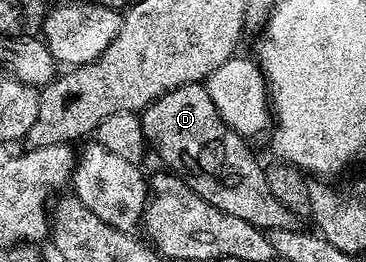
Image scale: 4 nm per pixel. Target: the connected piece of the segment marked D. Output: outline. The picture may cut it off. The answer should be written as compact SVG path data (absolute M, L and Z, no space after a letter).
M191 82L166 92L142 111L140 123L147 145L156 146L161 160L168 165L165 167L181 178L198 196L202 196L206 204L214 204L214 208L230 212L230 216L238 216L238 220L246 220L246 224L254 224L265 232L290 230L297 225L297 215L282 208L279 200L274 200L274 192L270 192L270 184L266 184L265 167L256 163L248 147L251 145L242 135L229 128L222 120L218 108L214 108L214 100L210 100L207 85Z

